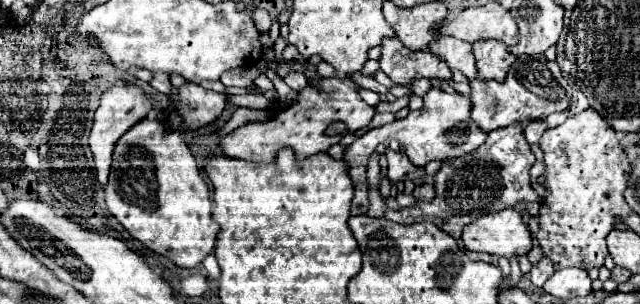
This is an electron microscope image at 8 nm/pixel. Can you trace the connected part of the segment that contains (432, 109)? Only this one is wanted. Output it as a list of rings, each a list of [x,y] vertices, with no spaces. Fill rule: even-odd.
[[[431,88],[425,94],[425,104],[421,110],[409,112],[405,118],[393,120],[391,124],[369,130],[367,134],[359,136],[351,146],[345,148],[345,160],[349,164],[349,174],[355,186],[355,196],[351,204],[351,214],[367,214],[369,210],[369,184],[367,184],[367,160],[373,154],[373,150],[379,146],[379,142],[397,140],[401,144],[401,150],[407,154],[407,158],[415,166],[425,166],[431,160],[445,160],[463,156],[467,152],[473,152],[483,144],[487,134],[469,118],[471,112],[471,100],[457,93],[447,93],[439,88]]]

